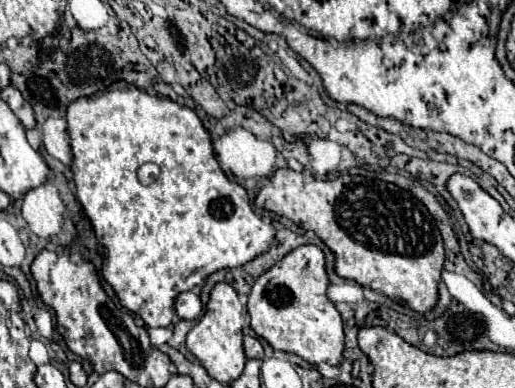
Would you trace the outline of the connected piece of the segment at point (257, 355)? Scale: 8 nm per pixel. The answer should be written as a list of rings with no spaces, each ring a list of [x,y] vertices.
[[[245,337],[245,355],[247,359],[263,359],[263,347],[257,337]]]

